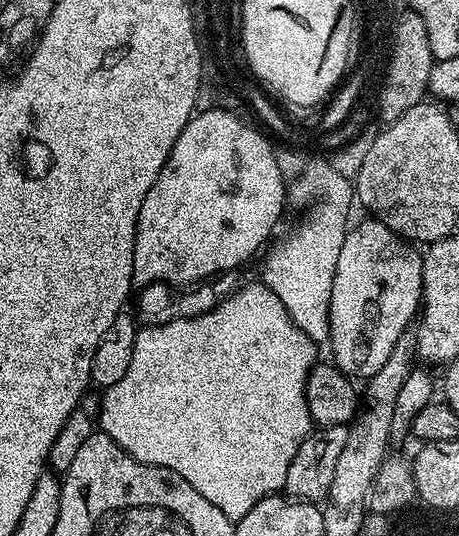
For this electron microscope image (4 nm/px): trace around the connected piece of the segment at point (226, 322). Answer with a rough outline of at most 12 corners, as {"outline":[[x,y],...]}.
{"outline":[[257,280],[142,325],[100,429],[231,520],[315,426]]}

